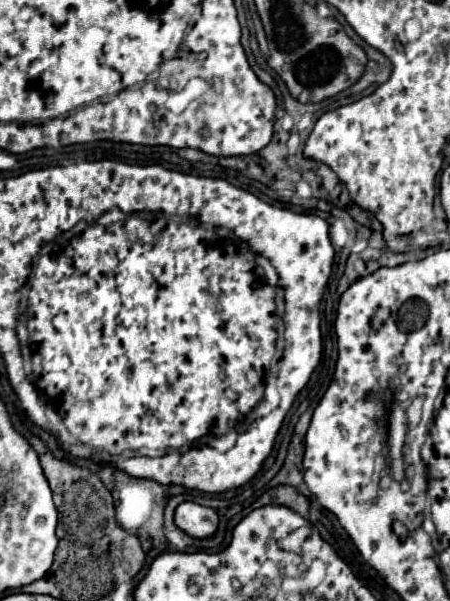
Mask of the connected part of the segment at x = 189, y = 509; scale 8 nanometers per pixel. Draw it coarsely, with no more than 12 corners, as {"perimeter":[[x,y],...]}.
{"perimeter":[[183,501],[173,521],[187,535],[217,531],[215,509]]}

